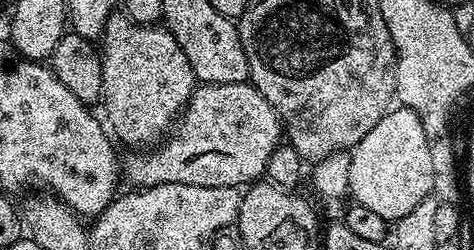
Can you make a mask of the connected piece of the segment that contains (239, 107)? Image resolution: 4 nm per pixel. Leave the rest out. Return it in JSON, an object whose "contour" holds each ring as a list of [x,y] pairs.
{"contour":[[[251,82],[200,84],[166,139],[154,150],[136,150],[133,156],[123,157],[122,172],[132,186],[141,189],[155,184],[239,189],[240,184],[251,185],[267,173],[270,154],[281,142],[280,117]]]}

